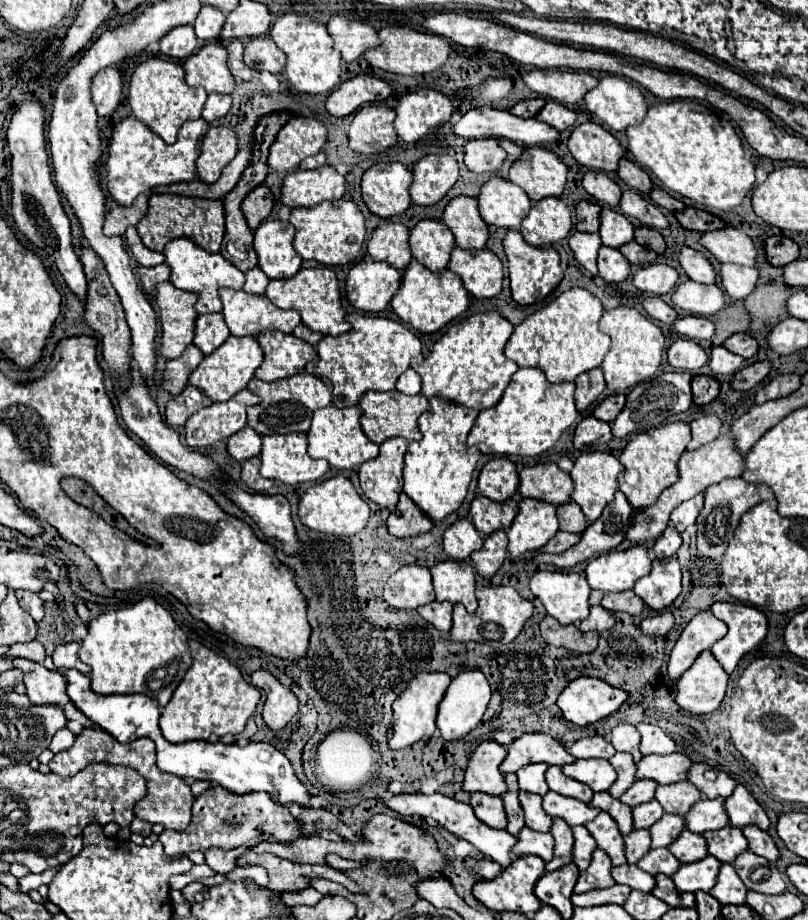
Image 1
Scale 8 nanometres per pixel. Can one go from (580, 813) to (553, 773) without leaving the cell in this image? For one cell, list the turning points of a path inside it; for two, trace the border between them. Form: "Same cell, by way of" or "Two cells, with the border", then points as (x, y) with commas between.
Two cells, with the border (549, 791), (554, 791), (558, 794), (562, 794), (562, 796), (577, 798), (582, 802), (589, 803)

